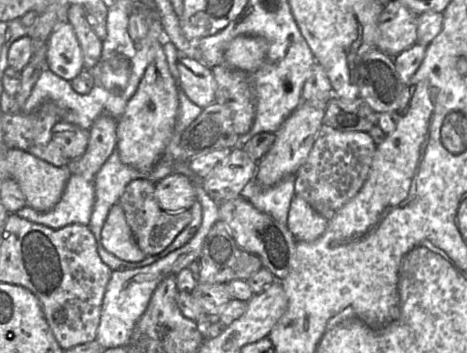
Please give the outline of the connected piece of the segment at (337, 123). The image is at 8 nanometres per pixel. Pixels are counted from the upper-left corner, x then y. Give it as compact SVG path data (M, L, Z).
M332 96L323 117L323 124L342 132L368 133L376 122L377 114L360 97L346 100Z

